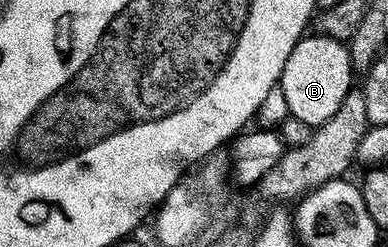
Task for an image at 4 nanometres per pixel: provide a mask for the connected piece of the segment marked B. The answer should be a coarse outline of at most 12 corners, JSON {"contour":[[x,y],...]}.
{"contour":[[300,39],[277,85],[314,129],[353,89],[348,44]]}

